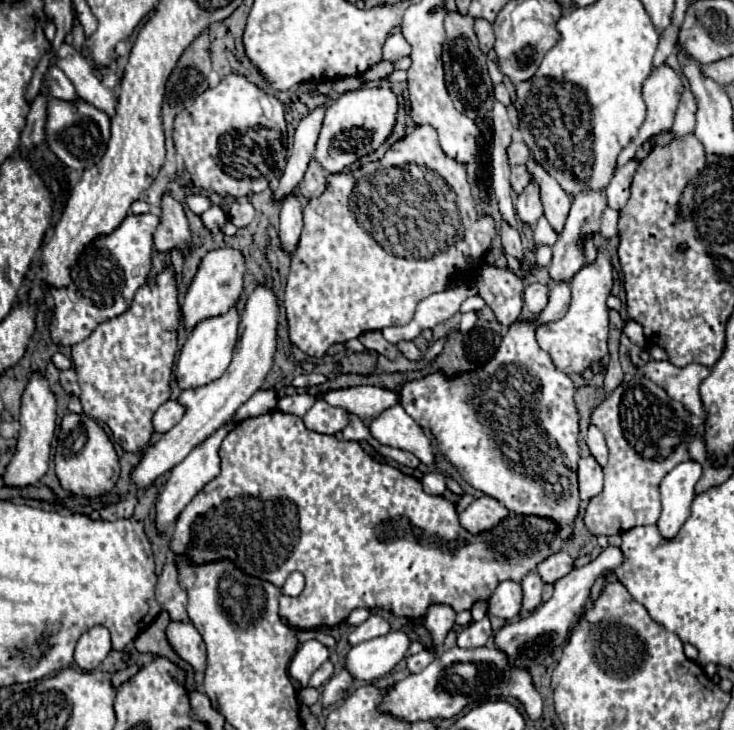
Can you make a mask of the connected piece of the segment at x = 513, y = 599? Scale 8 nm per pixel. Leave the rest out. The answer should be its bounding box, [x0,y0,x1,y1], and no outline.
[488,580,522,620]

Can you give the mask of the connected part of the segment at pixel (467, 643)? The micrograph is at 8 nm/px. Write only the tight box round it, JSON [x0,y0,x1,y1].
[456,618,492,648]

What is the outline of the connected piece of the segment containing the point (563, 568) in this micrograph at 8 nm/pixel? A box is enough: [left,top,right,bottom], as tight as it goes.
[538,552,574,582]

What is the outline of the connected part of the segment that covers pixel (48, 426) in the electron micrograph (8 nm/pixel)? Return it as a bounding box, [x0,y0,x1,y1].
[4,370,56,486]

